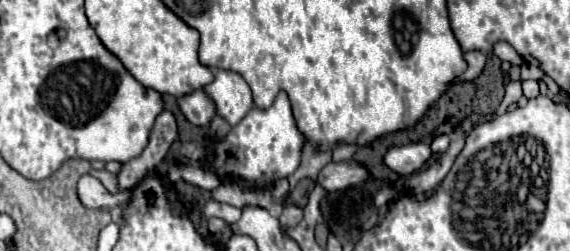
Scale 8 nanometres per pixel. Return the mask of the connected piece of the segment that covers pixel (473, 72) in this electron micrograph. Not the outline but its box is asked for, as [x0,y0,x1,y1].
[454,52,486,82]

